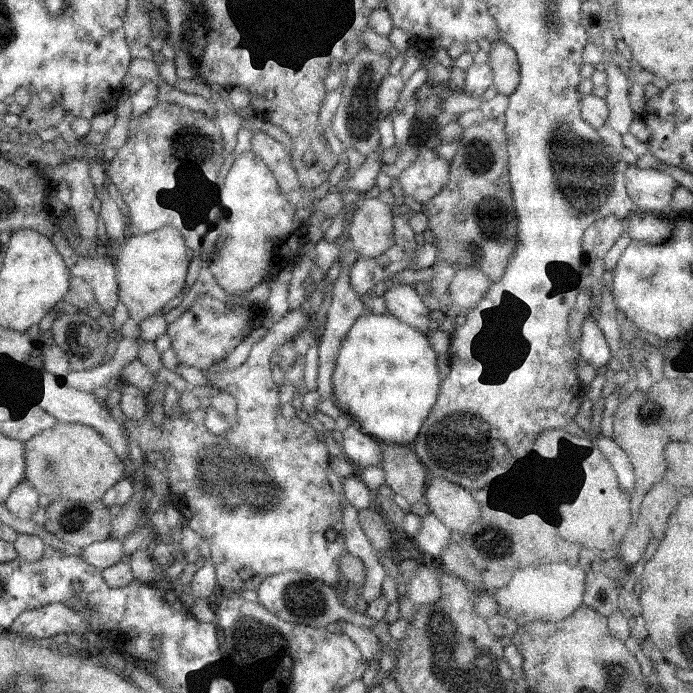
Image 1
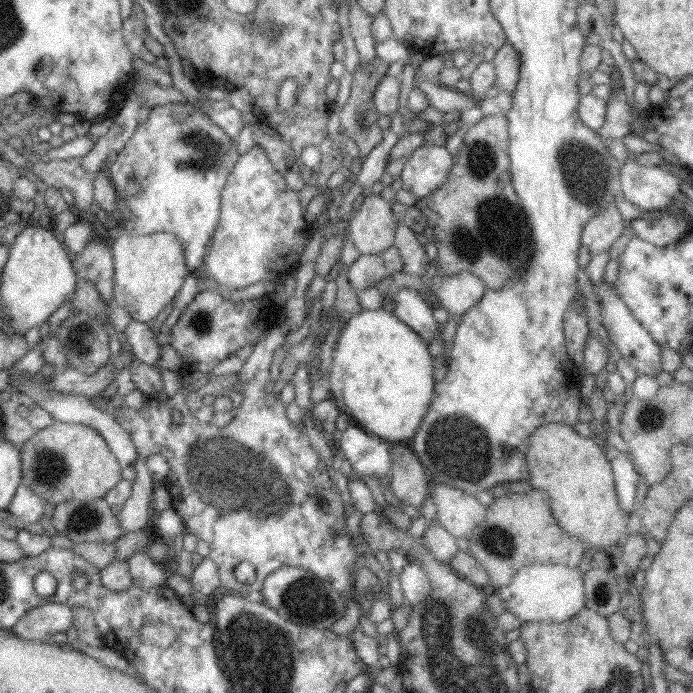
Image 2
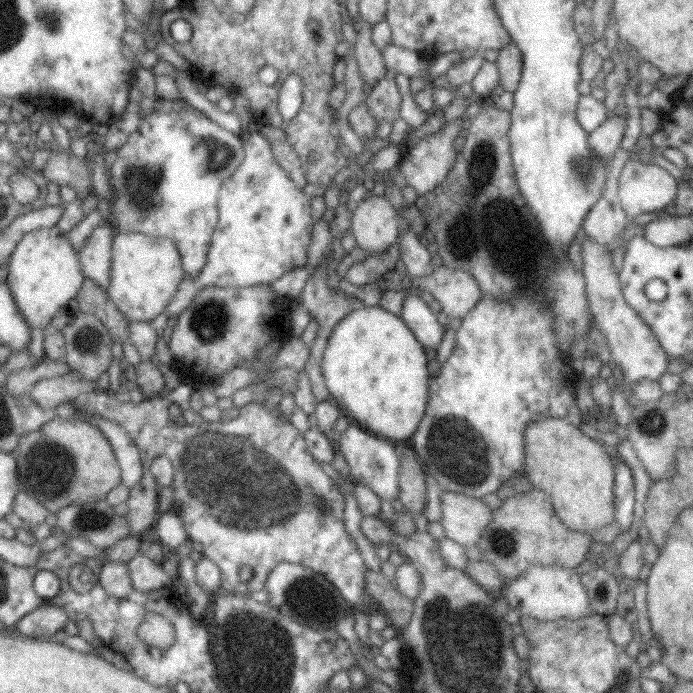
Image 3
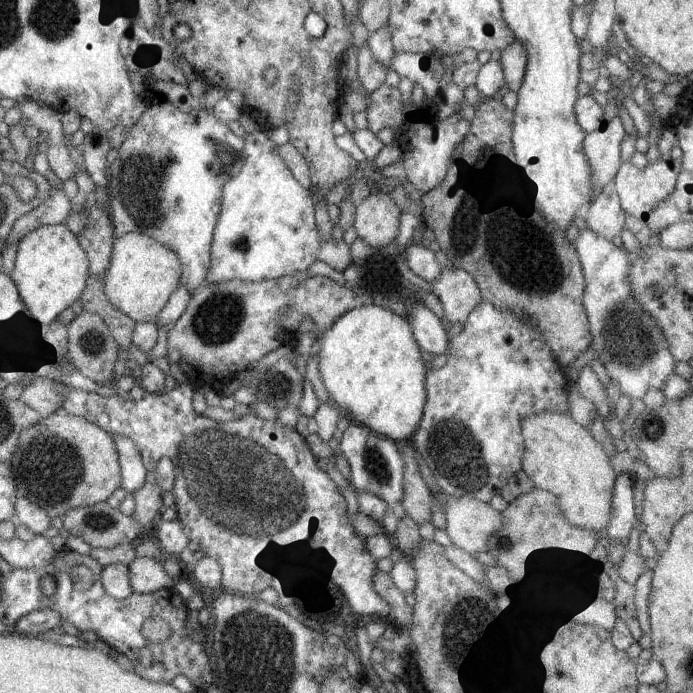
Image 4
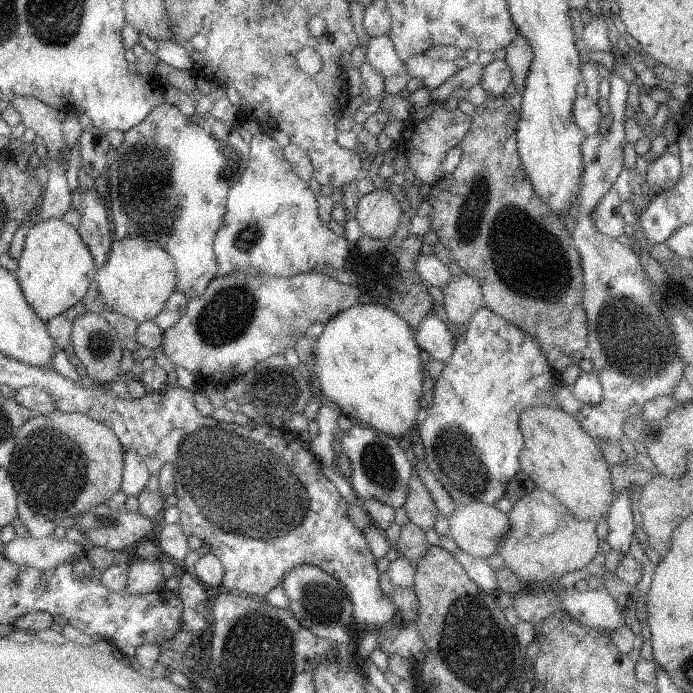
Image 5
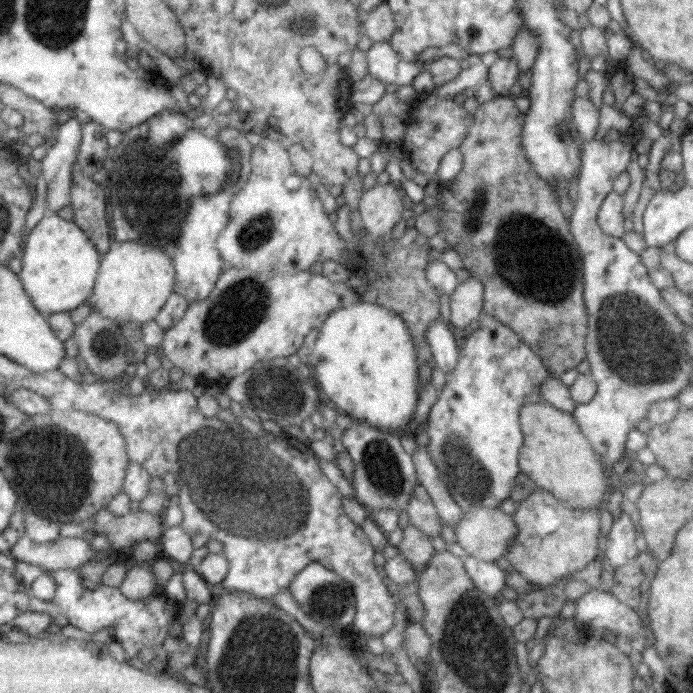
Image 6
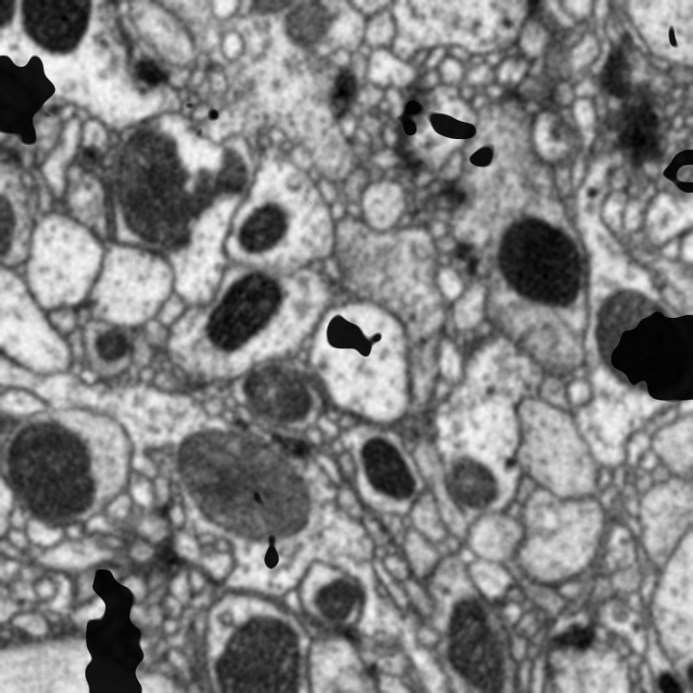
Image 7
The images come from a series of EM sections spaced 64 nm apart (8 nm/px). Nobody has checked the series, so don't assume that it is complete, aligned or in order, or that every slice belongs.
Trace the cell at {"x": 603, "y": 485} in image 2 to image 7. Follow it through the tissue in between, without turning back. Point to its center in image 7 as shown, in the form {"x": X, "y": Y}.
{"x": 551, "y": 453}

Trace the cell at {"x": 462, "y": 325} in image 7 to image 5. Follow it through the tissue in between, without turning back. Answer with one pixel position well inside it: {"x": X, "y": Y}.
{"x": 463, "y": 298}

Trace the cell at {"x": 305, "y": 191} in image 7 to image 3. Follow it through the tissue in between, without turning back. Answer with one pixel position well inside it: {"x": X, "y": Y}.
{"x": 264, "y": 228}

